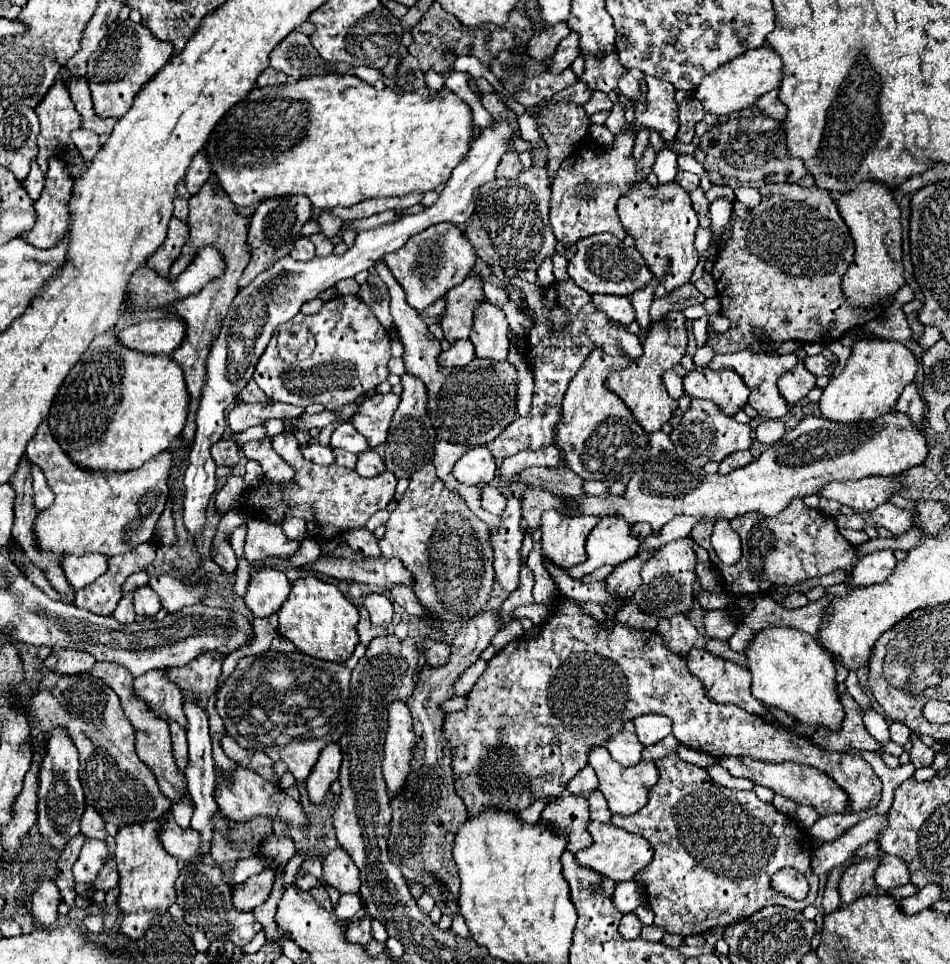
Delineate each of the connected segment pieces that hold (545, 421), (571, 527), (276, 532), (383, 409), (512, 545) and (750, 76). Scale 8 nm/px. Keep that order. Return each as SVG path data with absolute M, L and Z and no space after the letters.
M512 277L512 281L524 291L528 305L526 313L534 319L534 327L528 333L526 359L532 367L536 387L530 413L526 417L516 417L492 443L530 443L530 449L536 451L554 443L554 427L562 417L564 393L590 351L602 347L608 355L628 355L636 359L642 355L642 343L636 335L610 327L610 319L592 305L590 293L582 291L572 281L554 283L550 287L538 287L518 277Z
M570 503L570 515L562 511L546 511L542 515L542 551L554 565L570 569L586 561L586 537L600 519L582 515Z
M250 519L248 521L248 535L246 535L246 549L244 549L244 555L250 563L254 561L260 561L260 559L266 559L270 555L274 557L286 557L286 555L294 555L296 549L298 549L298 541L290 541L286 539L282 527L278 523L266 523L262 519Z
M386 393L386 395L372 395L358 405L358 411L350 419L350 423L356 427L358 433L366 437L370 449L386 441L388 427L398 403L400 403L398 395Z
M508 495L508 507L502 515L502 527L492 527L492 543L496 553L496 579L500 581L502 589L512 593L518 587L518 573L520 573L520 547L524 533L520 531L520 515L522 507L520 501Z
M764 45L738 55L736 59L728 61L726 65L706 75L696 89L696 97L702 101L706 113L728 115L754 105L760 95L776 89L780 81L782 81L782 59L770 45Z

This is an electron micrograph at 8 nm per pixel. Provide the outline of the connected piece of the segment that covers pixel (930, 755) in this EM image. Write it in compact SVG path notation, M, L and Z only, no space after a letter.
M914 733L912 735L912 749L910 749L910 761L914 763L914 767L930 767L934 761L934 751L932 747L924 745L922 739Z

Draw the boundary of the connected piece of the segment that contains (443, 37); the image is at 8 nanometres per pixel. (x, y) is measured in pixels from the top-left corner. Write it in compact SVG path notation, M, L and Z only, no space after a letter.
M434 3L426 11L422 21L412 29L412 35L414 35L414 43L408 49L414 57L418 57L422 71L432 67L438 73L446 75L448 63L442 63L442 53L450 51L450 53L458 53L458 55L476 55L484 65L490 65L490 61L496 59L502 49L510 51L516 45L526 43L532 37L532 25L518 9L514 9L510 13L508 23L504 23L502 27L498 27L494 23L484 23L482 27L462 27L462 23L458 23L458 19L454 19L454 15L442 11L442 7L438 7L438 3Z

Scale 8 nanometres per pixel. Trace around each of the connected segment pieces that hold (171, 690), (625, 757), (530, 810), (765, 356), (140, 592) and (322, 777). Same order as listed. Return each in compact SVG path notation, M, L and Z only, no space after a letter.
M154 669L134 681L134 689L148 703L148 707L164 719L174 719L186 727L186 717L182 711L182 691L178 685L166 679L168 669Z
M620 731L606 741L606 749L610 751L614 761L618 761L624 767L630 767L630 765L636 765L642 761L644 745L638 741L638 737L634 733Z
M546 797L546 799L540 799L538 803L532 803L530 807L526 807L526 811L520 811L520 819L526 821L526 823L540 821L540 815L542 815L546 803L550 803L550 801L554 801L554 799L552 797Z
M738 351L738 353L728 353L728 355L716 355L710 361L710 367L714 369L722 369L722 367L730 367L734 369L744 383L750 389L750 405L758 411L758 415L762 419L780 419L788 413L788 403L786 399L782 399L776 381L780 375L784 375L788 369L792 369L798 363L798 357L792 355L774 355L774 353L752 353L752 351Z
M138 587L134 591L134 611L142 617L154 617L160 611L160 599L150 587Z
M330 743L322 749L320 759L314 767L314 771L310 773L308 781L306 781L306 791L310 801L314 801L316 805L322 805L322 801L326 799L330 785L338 779L338 771L340 771L340 763L342 763L342 753L338 743Z

